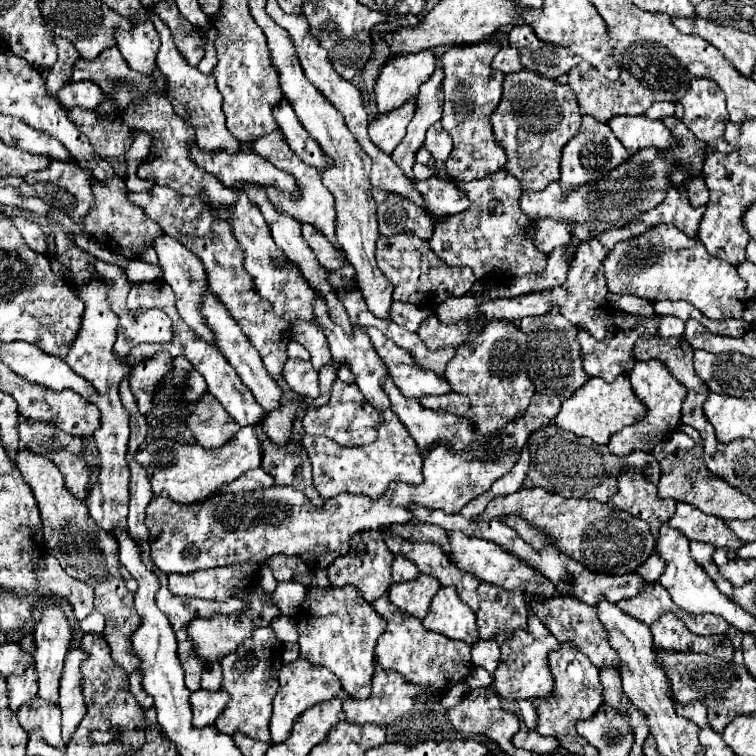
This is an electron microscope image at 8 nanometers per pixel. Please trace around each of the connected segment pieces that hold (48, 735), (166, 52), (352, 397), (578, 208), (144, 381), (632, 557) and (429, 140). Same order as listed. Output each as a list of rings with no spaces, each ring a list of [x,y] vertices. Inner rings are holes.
[[[34,697],[32,701],[28,701],[28,705],[20,707],[18,713],[20,725],[24,727],[24,731],[28,733],[40,733],[44,741],[48,741],[48,745],[62,749],[64,741],[62,741],[62,731],[60,731],[60,705],[52,705],[50,701],[40,701],[40,697]]]
[[[148,9],[148,17],[160,35],[160,49],[158,49],[156,65],[168,77],[168,99],[172,101],[172,107],[176,109],[176,113],[190,127],[194,127],[196,145],[200,149],[206,149],[208,153],[212,153],[212,151],[216,151],[216,153],[218,151],[226,151],[226,153],[240,151],[236,137],[232,137],[232,133],[226,129],[226,121],[224,121],[224,113],[222,113],[222,97],[216,87],[216,79],[212,75],[200,73],[196,67],[192,67],[192,65],[188,65],[188,61],[184,61],[184,55],[176,49],[176,45],[172,41],[168,25],[164,25],[164,21],[160,21],[160,17],[152,9]]]
[[[342,381],[334,383],[328,405],[318,407],[318,409],[308,409],[302,421],[304,421],[304,431],[308,435],[324,435],[344,447],[370,443],[372,439],[376,439],[378,427],[380,427],[380,417],[376,409],[364,399],[360,389],[356,385],[346,385]]]
[[[666,117],[666,119],[662,119],[662,123],[678,139],[678,147],[674,151],[642,149],[634,157],[630,157],[624,165],[616,167],[612,173],[606,173],[600,181],[584,185],[580,189],[574,189],[574,191],[570,191],[568,197],[562,195],[558,183],[550,183],[544,191],[538,191],[538,193],[524,191],[524,195],[520,199],[522,211],[526,215],[530,215],[534,221],[544,219],[544,217],[552,217],[552,219],[568,219],[574,225],[588,223],[590,227],[596,227],[602,223],[602,225],[624,227],[636,215],[650,211],[658,203],[662,203],[670,185],[674,185],[680,193],[686,195],[684,185],[676,185],[674,181],[668,179],[668,171],[674,165],[684,165],[684,167],[690,167],[692,173],[702,173],[702,165],[704,165],[704,149],[702,147],[706,147],[706,145],[704,145],[704,141],[696,139],[680,119]]]
[[[166,351],[156,353],[148,361],[142,361],[132,369],[132,379],[130,379],[132,381],[132,391],[134,391],[134,397],[138,401],[138,411],[142,415],[148,415],[152,411],[154,393],[172,369],[174,369],[172,367],[172,357]]]
[[[520,489],[512,495],[494,497],[486,511],[478,517],[478,521],[496,519],[504,515],[518,515],[530,521],[536,529],[550,533],[562,553],[568,553],[572,559],[580,561],[594,573],[612,573],[624,575],[634,573],[656,547],[652,531],[648,523],[624,513],[620,509],[610,507],[610,503],[602,503],[596,499],[576,499],[562,497],[556,493],[548,493],[546,489]]]
[[[432,125],[426,133],[426,141],[424,147],[430,151],[430,155],[436,161],[446,161],[450,151],[452,151],[452,137],[448,137],[448,133],[442,129],[442,125]]]

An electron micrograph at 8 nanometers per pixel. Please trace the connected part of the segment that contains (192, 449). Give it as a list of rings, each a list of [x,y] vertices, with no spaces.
[[[242,427],[230,441],[216,449],[204,449],[200,445],[180,445],[170,439],[160,439],[148,443],[142,451],[138,451],[136,461],[148,467],[148,477],[152,483],[154,495],[166,493],[176,503],[196,503],[204,501],[212,493],[220,489],[220,485],[232,483],[240,475],[250,469],[262,465],[262,449],[256,427]]]

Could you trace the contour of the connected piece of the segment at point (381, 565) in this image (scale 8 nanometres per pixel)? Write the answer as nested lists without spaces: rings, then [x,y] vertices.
[[[366,529],[366,531],[362,533],[362,541],[364,541],[364,545],[366,545],[366,553],[362,555],[362,559],[360,559],[360,555],[356,555],[354,551],[350,551],[350,553],[344,555],[344,557],[338,557],[338,559],[328,567],[328,579],[330,579],[330,585],[332,585],[332,587],[354,585],[354,587],[360,591],[360,595],[362,595],[368,603],[372,603],[374,599],[378,599],[378,597],[382,597],[384,593],[388,593],[390,585],[394,583],[392,577],[390,577],[390,565],[392,565],[394,555],[388,551],[388,547],[386,547],[386,543],[384,543],[384,539],[382,539],[382,533],[376,533],[376,531]]]

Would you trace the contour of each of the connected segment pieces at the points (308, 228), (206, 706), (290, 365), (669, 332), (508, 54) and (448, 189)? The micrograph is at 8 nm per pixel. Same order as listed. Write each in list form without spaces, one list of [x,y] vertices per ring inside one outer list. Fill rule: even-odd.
[[[302,225],[302,235],[306,239],[306,243],[312,247],[312,251],[316,253],[320,265],[328,271],[332,269],[340,269],[340,261],[346,261],[346,255],[336,249],[332,243],[326,241],[326,237],[312,225]]]
[[[198,689],[190,695],[190,705],[194,711],[194,725],[204,727],[212,725],[216,717],[226,709],[228,703],[228,693],[224,691],[206,691]]]
[[[288,359],[284,365],[284,379],[298,395],[316,397],[318,393],[318,371],[310,361]]]
[[[656,317],[658,319],[658,337],[682,337],[684,335],[684,321],[676,317]]]
[[[504,45],[496,57],[492,59],[492,69],[498,69],[502,73],[516,73],[522,69],[522,63],[520,63],[520,57],[518,57],[518,51],[512,49],[510,45]]]
[[[432,175],[430,179],[416,181],[414,185],[422,193],[426,209],[436,217],[454,215],[468,209],[468,197],[464,197],[464,193],[460,193],[460,189],[452,181],[444,181]]]

